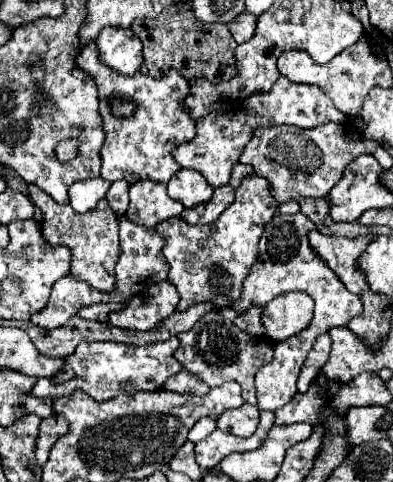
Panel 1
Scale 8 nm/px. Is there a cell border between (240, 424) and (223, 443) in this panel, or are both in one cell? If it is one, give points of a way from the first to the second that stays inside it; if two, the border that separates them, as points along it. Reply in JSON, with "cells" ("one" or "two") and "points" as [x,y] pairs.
{"cells":"two","points":[[216,429],[234,434],[235,436],[248,438],[251,434],[255,433],[259,425],[260,411]]}

